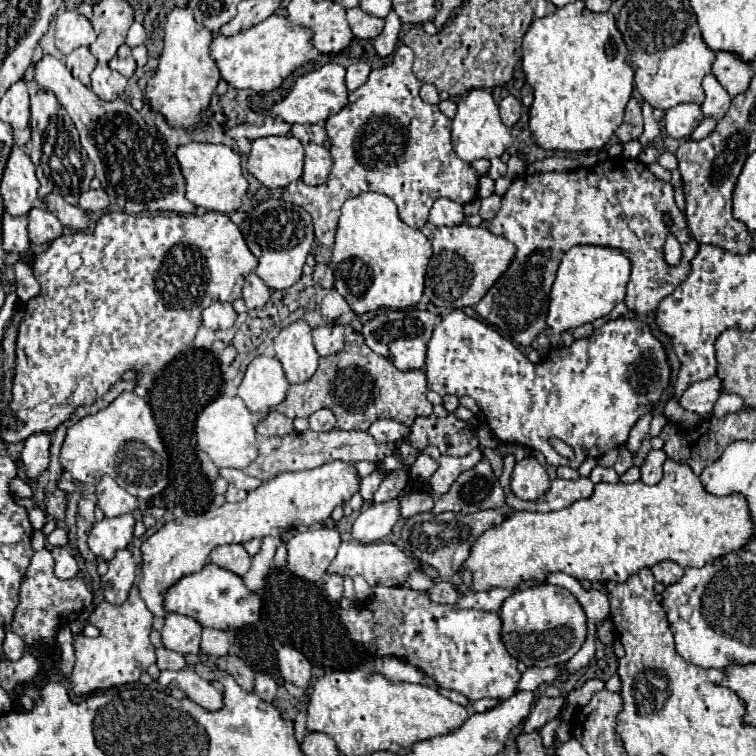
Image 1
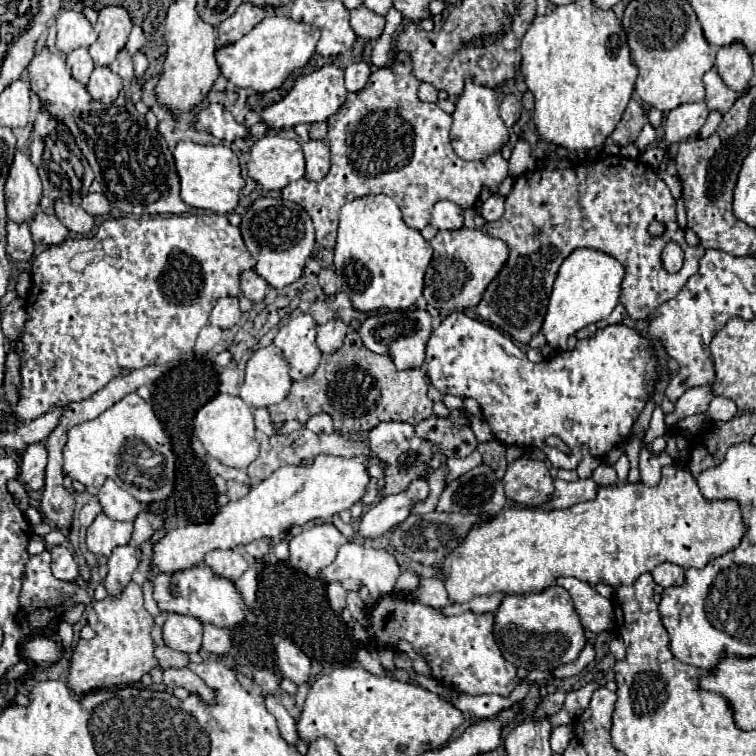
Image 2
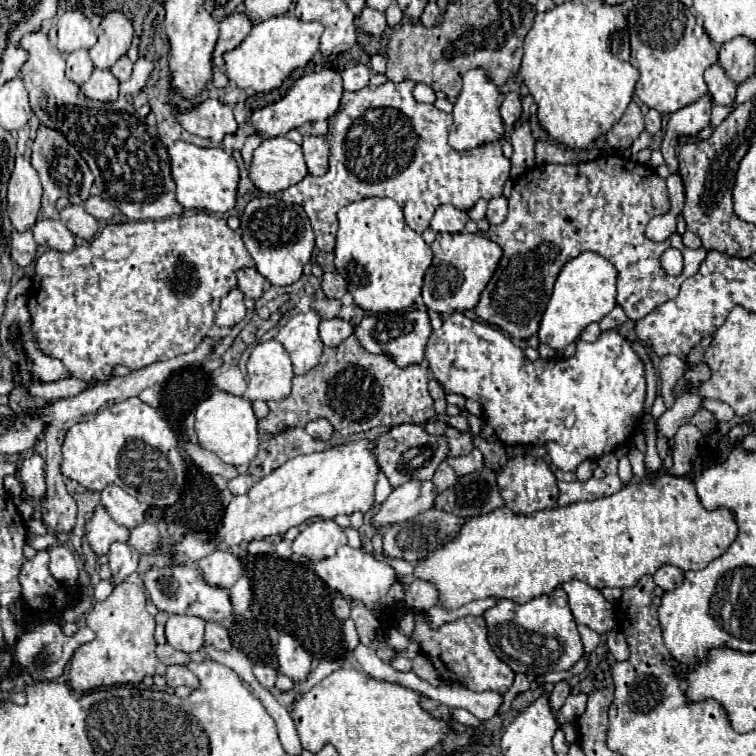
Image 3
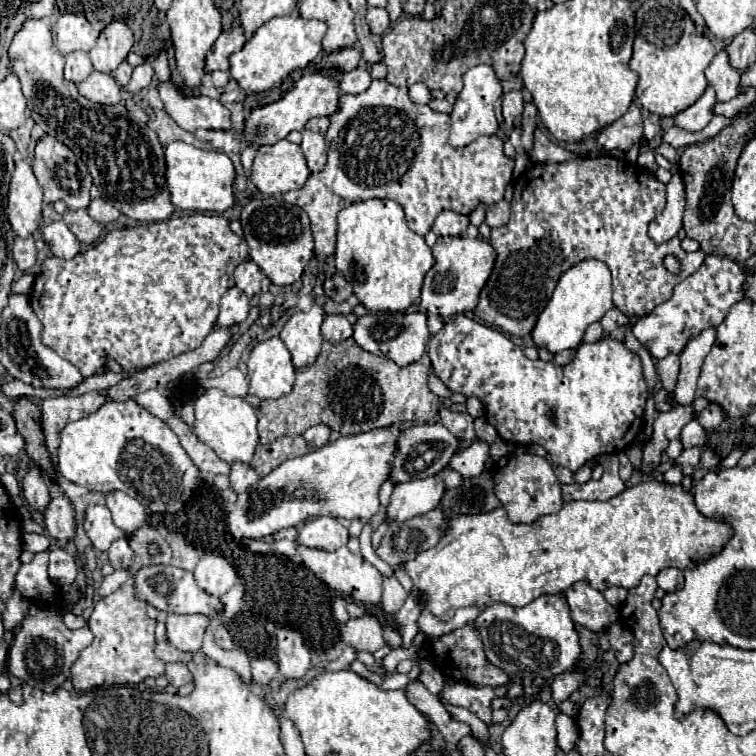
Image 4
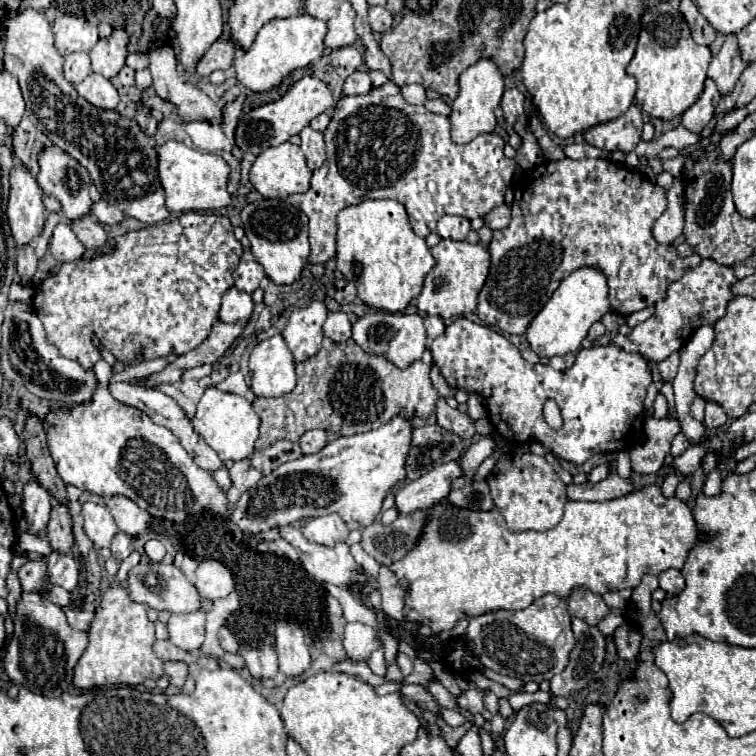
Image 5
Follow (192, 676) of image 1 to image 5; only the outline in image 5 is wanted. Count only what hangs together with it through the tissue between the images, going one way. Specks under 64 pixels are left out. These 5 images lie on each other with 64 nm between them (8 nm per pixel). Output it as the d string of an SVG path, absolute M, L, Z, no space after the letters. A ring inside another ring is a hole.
M164 662L164 672L170 678L170 684L182 688L188 676L188 666L184 662Z

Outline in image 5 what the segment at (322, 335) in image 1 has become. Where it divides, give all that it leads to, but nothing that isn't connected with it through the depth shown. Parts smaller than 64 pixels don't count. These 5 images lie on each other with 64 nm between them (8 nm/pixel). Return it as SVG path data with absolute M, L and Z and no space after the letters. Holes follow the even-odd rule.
M330 312L324 322L324 336L334 342L346 342L352 334L352 324L346 312Z

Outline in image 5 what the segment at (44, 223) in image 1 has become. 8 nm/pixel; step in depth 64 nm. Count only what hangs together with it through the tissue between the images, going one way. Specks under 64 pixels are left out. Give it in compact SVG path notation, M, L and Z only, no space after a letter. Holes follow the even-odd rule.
M60 222L50 238L50 254L56 262L74 262L80 260L86 254L84 244L78 240L78 236L72 232L72 228L66 222Z

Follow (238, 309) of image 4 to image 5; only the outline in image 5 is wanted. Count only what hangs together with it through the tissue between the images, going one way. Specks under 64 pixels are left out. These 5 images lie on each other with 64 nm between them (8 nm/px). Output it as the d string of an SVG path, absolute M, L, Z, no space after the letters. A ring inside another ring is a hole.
M230 288L224 298L222 298L222 308L220 308L220 320L222 322L238 322L238 320L248 320L254 310L254 300L250 294L240 292L238 288Z

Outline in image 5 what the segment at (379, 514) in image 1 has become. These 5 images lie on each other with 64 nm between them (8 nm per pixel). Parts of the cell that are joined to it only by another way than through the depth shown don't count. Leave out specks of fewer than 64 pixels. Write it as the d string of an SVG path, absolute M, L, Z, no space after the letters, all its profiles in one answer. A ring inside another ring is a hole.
M452 460L432 468L432 472L412 480L396 490L396 508L400 514L410 514L414 510L426 510L432 504L446 498L452 490L452 480L464 476L460 462Z

